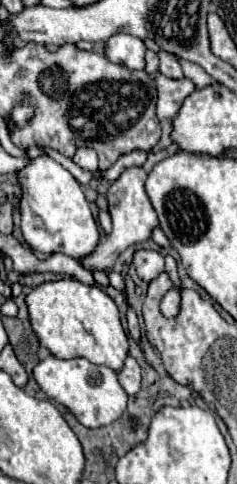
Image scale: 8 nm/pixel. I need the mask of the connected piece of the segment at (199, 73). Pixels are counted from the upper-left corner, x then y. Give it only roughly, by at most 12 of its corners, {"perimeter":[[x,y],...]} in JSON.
{"perimeter":[[173,57],[181,63],[185,77],[197,89],[215,83],[201,65]]}

